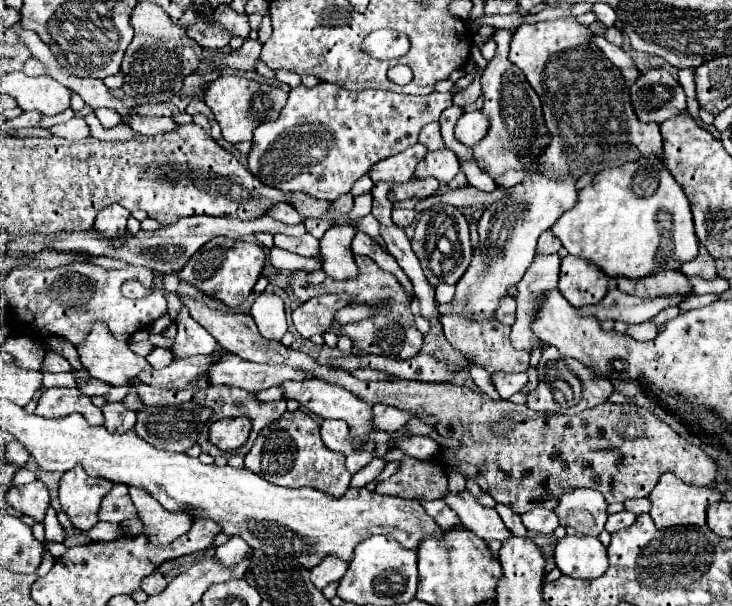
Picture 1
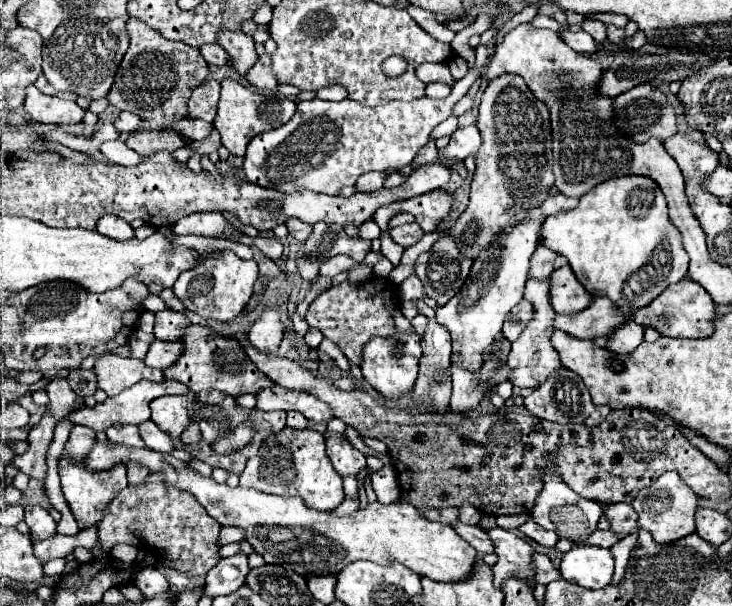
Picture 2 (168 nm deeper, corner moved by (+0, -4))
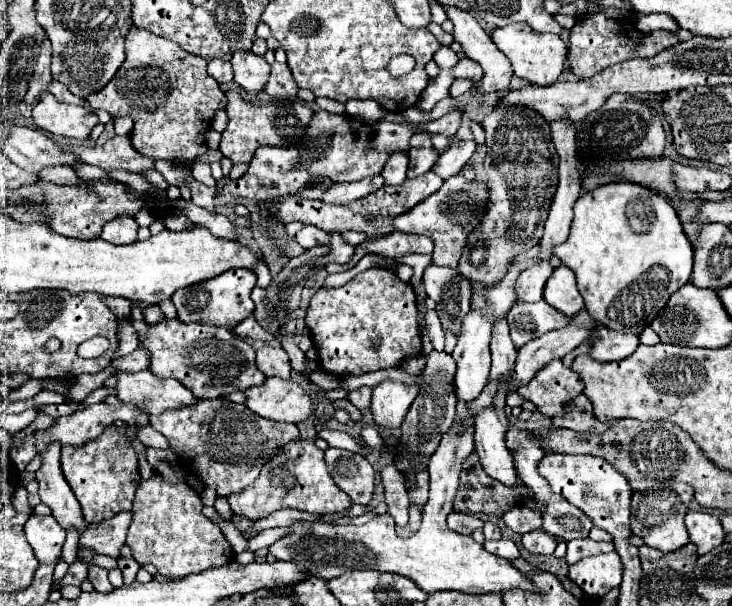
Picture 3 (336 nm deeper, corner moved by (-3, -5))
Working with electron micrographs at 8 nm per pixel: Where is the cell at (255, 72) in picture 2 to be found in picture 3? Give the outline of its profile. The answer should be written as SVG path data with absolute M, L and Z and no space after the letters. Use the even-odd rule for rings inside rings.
M274 62L272 64L270 80L268 80L264 92L270 94L270 96L274 96L274 98L286 98L286 96L296 96L298 90L300 88L298 88L296 80L292 78L292 72L290 72L288 64Z

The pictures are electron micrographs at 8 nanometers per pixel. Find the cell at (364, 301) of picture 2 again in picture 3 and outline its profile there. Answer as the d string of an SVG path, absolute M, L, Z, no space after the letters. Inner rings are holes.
M370 268L340 288L320 288L310 300L306 314L306 328L310 330L314 348L318 352L318 366L322 372L338 378L358 376L382 368L400 366L406 358L422 354L422 334L418 328L418 308L414 288L402 282L390 268Z

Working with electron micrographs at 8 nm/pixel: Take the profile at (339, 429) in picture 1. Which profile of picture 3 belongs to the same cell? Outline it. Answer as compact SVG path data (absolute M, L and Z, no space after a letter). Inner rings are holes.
M328 448L324 458L336 486L342 488L354 504L368 506L374 494L374 470L370 462L360 454L338 448Z

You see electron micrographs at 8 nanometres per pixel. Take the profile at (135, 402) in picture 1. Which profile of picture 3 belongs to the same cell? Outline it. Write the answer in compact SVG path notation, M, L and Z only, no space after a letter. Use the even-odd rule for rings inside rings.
M92 404L76 414L56 418L44 432L34 432L34 444L38 452L44 452L52 442L78 448L90 440L96 440L114 420L134 426L134 416L140 412L144 410L132 404L120 404L118 408L108 404Z

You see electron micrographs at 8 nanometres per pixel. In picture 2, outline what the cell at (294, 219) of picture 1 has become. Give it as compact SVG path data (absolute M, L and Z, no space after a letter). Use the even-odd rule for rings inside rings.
M287 219L285 225L289 229L289 235L293 235L299 241L305 241L309 237L309 233L311 233L311 225L309 223L303 223L299 219Z

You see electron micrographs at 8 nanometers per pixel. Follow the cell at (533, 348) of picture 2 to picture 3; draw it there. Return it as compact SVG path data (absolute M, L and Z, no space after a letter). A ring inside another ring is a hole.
M552 360L534 380L518 388L524 400L530 400L544 418L556 418L566 412L572 398L582 394L584 384L578 380L576 372L566 368L562 360Z

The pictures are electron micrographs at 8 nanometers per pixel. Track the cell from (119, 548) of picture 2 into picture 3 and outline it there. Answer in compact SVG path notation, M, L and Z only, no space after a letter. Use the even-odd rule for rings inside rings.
M118 558L118 568L122 570L124 576L124 584L132 584L136 580L136 572L138 572L138 564L134 558Z

